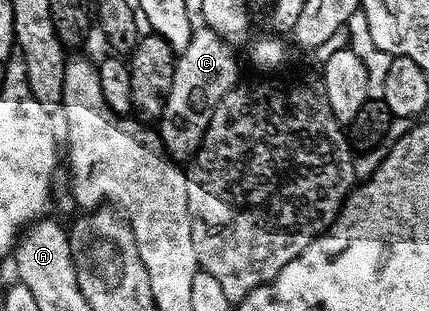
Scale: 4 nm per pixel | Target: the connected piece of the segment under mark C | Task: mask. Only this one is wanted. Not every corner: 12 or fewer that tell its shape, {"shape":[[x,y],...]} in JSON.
{"shape":[[195,27],[160,121],[170,159],[194,159],[239,83],[229,43]]}

